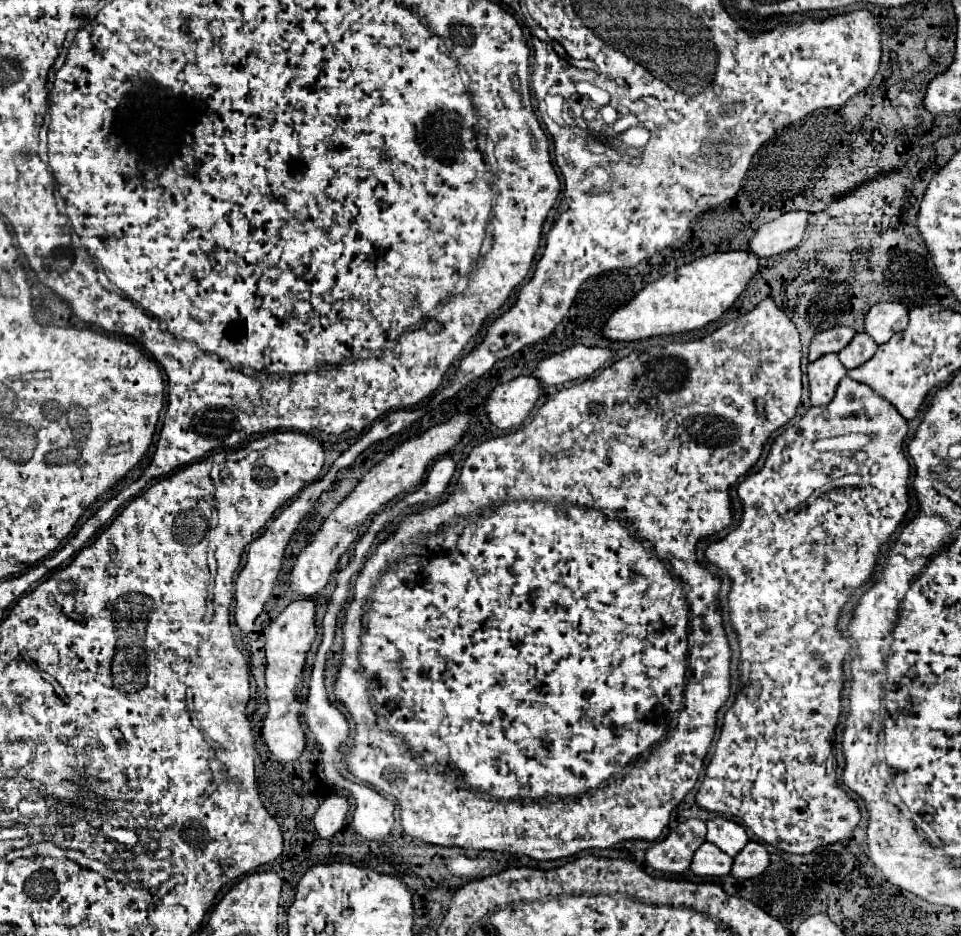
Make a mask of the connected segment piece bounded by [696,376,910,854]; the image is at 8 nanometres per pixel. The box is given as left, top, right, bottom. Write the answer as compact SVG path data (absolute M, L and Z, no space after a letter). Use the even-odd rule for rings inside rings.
M844 376L838 384L836 396L832 398L830 406L812 406L794 426L784 430L772 442L772 448L768 452L768 458L766 458L766 464L762 466L762 470L758 474L746 476L746 480L738 486L738 498L742 502L740 524L736 526L736 530L732 530L722 540L710 542L708 548L704 550L706 562L710 562L716 568L720 568L722 572L726 572L732 582L730 592L728 592L730 624L738 634L740 658L748 658L752 664L752 672L750 672L752 681L750 679L748 687L742 689L736 696L732 708L724 714L724 724L720 730L720 738L716 742L716 752L710 760L712 764L708 764L708 768L706 768L706 776L696 794L696 804L716 816L726 816L726 818L734 818L734 820L742 822L756 834L756 838L760 838L762 842L766 842L778 850L784 850L788 854L810 854L814 848L846 840L852 836L854 828L858 826L858 822L862 818L856 800L852 800L850 794L838 786L836 774L832 774L832 770L828 768L828 758L832 756L830 748L832 748L832 742L836 736L834 730L836 730L838 718L842 714L840 694L844 688L844 660L846 660L848 652L852 650L848 638L844 638L842 632L838 630L838 618L840 618L844 604L853 592L872 578L872 574L876 570L876 558L878 558L880 546L890 540L890 536L896 532L900 522L906 518L906 512L910 510L910 500L908 500L910 464L902 452L906 434L908 434L908 422L902 418L902 414L898 414L898 410L894 410L894 406L890 406L890 402L886 402L870 386L854 382L852 378ZM842 434L870 434L872 436L872 442L868 442L864 448L860 448L867 453L868 462L866 464L852 462L852 456L858 450L836 450L836 438L840 438ZM848 474L858 476L856 486L848 486L846 482L842 482L842 478Z

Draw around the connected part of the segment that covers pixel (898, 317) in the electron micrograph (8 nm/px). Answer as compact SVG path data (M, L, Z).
M878 302L866 314L866 334L870 334L878 344L884 344L896 332L906 330L908 314L908 308L898 302Z

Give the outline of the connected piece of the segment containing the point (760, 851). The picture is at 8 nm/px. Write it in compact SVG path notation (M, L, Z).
M748 842L744 846L744 850L734 858L734 866L732 866L732 876L734 878L754 878L760 876L766 866L770 864L768 852L760 842Z

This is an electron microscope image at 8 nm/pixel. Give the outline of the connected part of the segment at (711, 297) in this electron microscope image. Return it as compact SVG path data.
M716 252L678 268L672 274L642 288L626 306L616 310L602 334L610 340L640 340L660 334L680 334L718 320L744 292L758 272L758 258L752 252Z

